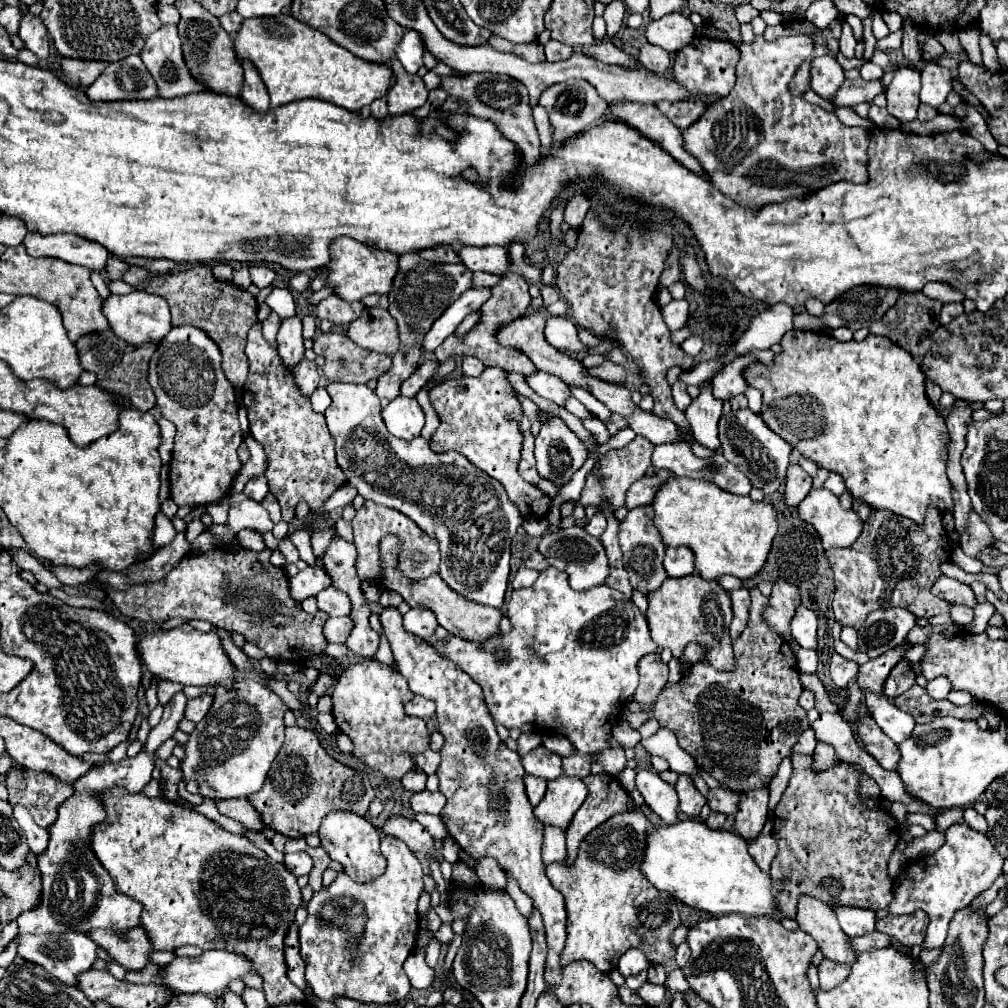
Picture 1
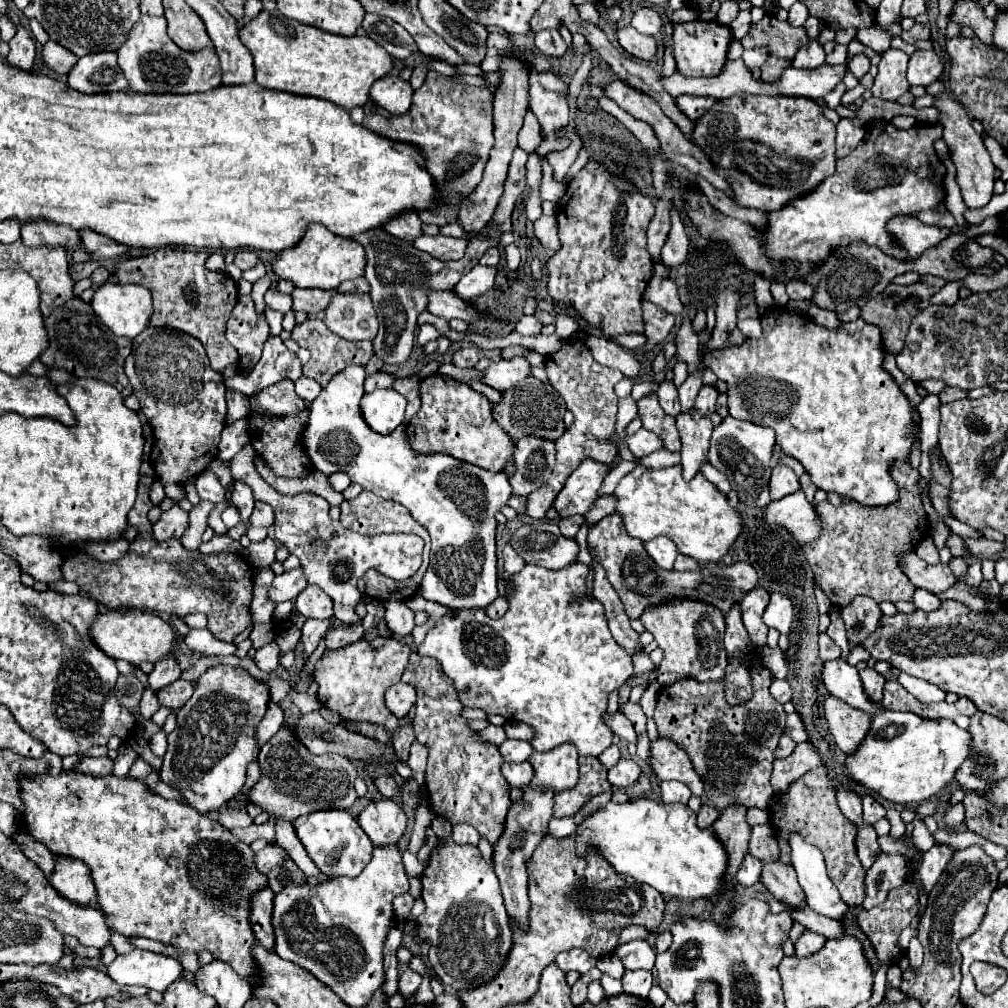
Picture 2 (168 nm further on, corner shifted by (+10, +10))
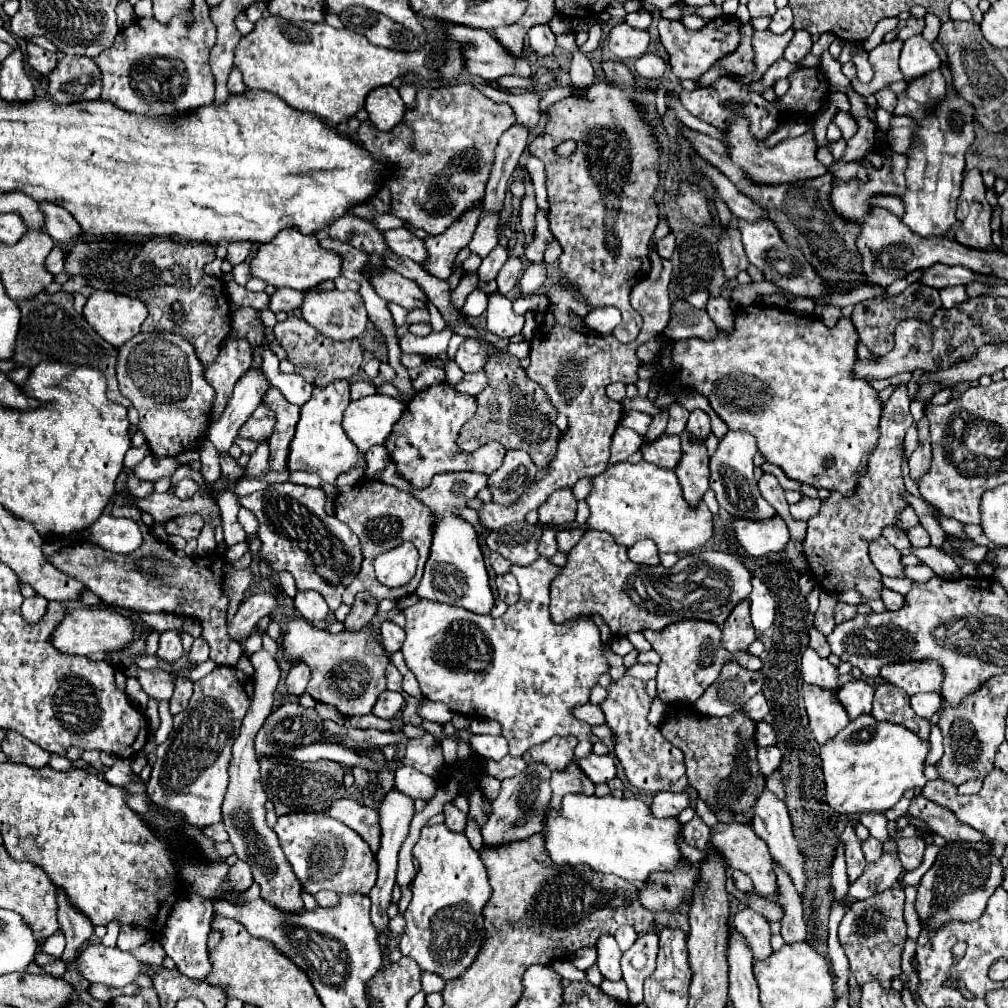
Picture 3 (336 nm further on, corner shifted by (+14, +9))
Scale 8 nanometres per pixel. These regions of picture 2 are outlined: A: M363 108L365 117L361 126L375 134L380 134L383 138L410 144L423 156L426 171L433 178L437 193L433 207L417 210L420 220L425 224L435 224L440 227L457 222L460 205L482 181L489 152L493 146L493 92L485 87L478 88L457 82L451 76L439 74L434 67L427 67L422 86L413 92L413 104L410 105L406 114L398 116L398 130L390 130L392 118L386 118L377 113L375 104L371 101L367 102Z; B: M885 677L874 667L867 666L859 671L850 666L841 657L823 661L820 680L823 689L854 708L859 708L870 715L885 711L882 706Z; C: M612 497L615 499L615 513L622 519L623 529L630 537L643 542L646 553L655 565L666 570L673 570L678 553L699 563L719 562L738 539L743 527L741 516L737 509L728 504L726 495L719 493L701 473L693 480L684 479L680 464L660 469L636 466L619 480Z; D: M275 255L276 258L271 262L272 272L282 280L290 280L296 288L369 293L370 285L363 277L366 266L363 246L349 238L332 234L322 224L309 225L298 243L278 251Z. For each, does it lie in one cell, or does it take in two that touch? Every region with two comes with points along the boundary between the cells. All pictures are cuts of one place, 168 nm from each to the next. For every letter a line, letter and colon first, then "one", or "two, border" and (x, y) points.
A: one
B: two, border (859, 671), (858, 675), (862, 691), (876, 704), (881, 703)
C: two, border (644, 543), (651, 537), (665, 535), (679, 552)
D: two, border (362, 277), (346, 279), (337, 289)

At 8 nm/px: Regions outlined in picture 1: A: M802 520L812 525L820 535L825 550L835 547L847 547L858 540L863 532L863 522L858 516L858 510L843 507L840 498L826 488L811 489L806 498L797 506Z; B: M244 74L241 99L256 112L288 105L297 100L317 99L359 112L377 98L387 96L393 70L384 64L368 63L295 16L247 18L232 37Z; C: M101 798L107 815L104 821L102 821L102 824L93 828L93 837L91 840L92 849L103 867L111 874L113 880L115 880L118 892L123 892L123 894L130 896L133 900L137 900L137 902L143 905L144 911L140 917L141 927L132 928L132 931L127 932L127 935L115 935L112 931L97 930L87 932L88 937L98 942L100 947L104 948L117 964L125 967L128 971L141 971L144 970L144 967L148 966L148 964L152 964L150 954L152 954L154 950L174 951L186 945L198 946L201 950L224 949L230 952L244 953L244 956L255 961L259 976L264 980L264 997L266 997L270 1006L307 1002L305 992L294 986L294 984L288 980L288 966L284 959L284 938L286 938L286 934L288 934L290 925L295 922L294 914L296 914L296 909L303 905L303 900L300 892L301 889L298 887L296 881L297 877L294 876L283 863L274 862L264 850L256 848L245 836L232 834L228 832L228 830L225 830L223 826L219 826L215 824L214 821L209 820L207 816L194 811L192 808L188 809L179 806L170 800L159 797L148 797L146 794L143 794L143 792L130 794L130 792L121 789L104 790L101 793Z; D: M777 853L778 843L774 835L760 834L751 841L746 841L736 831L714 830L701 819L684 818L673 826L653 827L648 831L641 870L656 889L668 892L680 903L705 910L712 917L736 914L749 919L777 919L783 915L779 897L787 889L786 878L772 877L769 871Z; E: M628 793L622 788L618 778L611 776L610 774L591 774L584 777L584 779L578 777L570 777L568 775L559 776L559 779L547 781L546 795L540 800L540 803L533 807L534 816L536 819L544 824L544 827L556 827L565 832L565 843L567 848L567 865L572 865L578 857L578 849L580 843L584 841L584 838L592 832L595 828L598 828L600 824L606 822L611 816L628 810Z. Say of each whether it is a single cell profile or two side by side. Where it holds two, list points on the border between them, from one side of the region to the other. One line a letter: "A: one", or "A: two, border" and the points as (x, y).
A: one
B: two, border (241, 63), (246, 60), (257, 72), (266, 88), (271, 106)
C: two, border (140, 927), (147, 933), (155, 949)
D: two, border (749, 841), (747, 843), (747, 852), (762, 868), (768, 871)
E: two, border (583, 779), (582, 781), (587, 793), (578, 810), (573, 815), (565, 833)

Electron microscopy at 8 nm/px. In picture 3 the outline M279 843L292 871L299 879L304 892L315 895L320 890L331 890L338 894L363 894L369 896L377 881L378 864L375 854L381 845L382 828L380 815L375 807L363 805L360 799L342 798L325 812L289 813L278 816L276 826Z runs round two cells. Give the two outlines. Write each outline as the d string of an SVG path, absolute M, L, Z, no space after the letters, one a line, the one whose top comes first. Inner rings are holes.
M342 798L330 807L327 814L356 831L366 841L372 853L378 853L382 828L379 812L375 807L363 805L360 799Z
M325 812L281 815L273 829L304 892L313 896L329 889L338 894L369 896L377 881L378 864L375 854L356 831Z

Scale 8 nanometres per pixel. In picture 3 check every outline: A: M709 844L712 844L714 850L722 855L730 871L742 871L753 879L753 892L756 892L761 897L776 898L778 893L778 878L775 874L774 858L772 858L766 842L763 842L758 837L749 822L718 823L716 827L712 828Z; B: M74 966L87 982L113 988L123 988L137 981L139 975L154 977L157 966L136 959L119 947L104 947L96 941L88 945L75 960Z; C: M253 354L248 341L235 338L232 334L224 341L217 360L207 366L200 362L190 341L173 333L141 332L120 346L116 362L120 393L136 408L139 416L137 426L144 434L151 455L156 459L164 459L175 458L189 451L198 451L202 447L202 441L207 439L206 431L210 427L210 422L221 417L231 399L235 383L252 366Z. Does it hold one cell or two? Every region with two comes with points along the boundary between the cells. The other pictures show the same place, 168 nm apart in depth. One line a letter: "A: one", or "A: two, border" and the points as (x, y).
A: one
B: one
C: two, border (205, 366), (205, 380), (214, 389), (214, 399), (210, 415), (213, 419)

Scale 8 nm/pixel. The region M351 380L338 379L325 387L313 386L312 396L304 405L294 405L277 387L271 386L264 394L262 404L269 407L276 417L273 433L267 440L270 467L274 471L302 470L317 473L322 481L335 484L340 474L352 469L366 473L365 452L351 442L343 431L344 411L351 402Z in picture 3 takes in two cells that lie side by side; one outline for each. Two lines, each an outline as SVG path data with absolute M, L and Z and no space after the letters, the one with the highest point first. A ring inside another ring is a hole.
M338 379L325 387L313 386L311 399L301 405L300 419L290 443L287 470L317 473L323 482L333 485L340 474L352 469L357 468L363 474L366 473L365 452L359 451L359 447L351 442L342 426L344 411L351 402L351 382L348 379Z
M274 386L268 388L262 404L269 407L276 417L272 436L267 440L270 467L274 471L287 471L290 443L294 439L296 426L300 419L301 406L290 403Z

